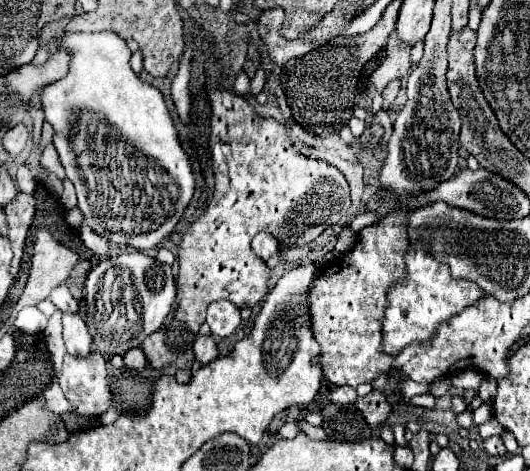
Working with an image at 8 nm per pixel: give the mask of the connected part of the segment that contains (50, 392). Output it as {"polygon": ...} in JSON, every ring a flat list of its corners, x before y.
{"polygon":[[57,381,51,383,51,385,45,389,43,397,47,399,47,409,53,411,53,413,57,413,57,415,63,415,63,413,67,413,67,411,73,409,73,407,69,405,67,397,63,395,63,391,61,391,61,387,59,387]]}

